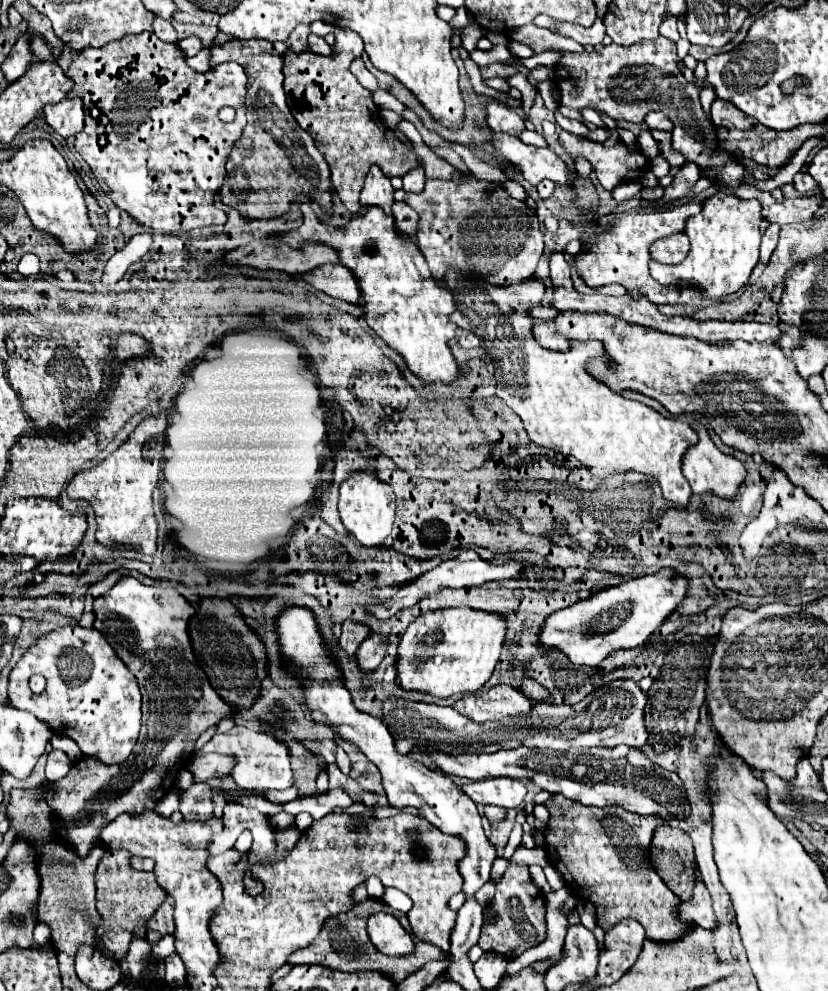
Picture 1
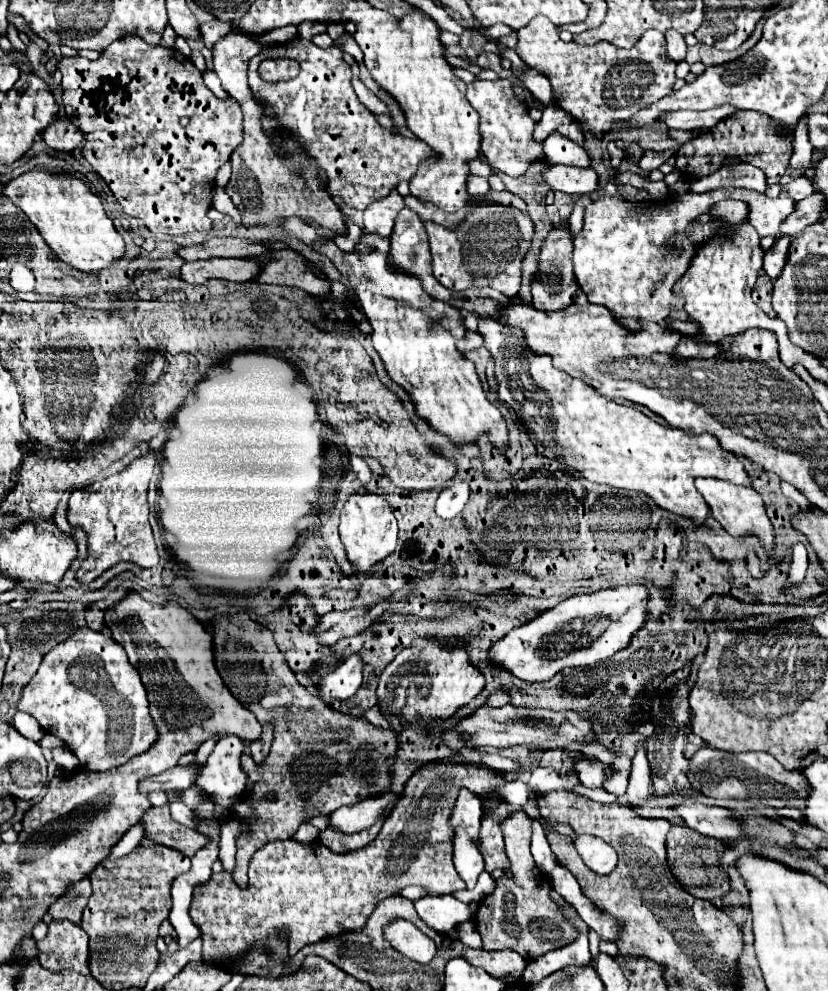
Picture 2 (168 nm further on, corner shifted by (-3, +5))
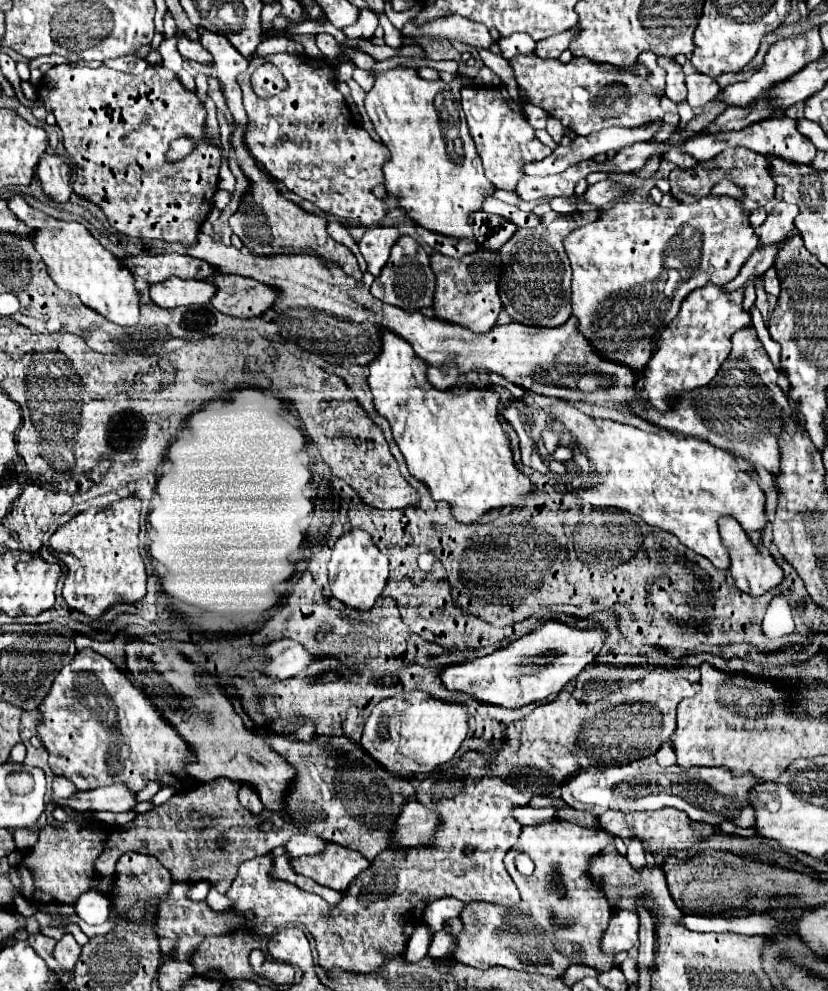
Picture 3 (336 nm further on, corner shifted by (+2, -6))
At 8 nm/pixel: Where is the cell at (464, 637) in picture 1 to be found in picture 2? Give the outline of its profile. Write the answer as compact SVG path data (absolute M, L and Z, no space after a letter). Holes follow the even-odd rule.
M415 637L409 647L405 647L381 673L379 677L379 705L385 715L397 715L413 721L415 715L423 719L451 717L459 707L467 705L485 687L485 675L471 661L469 643L463 637L453 639L453 647L437 637ZM407 673L425 673L427 685L415 685L407 681Z

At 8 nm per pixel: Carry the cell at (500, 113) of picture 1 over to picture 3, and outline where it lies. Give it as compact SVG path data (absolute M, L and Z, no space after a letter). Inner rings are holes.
M504 86L462 88L462 110L466 114L470 136L476 144L476 150L484 164L486 176L496 188L504 188L504 190L512 192L516 182L524 176L524 174L520 174L520 166L534 162L534 160L542 160L552 152L548 146L544 146L534 136L534 128L528 124L522 108L514 102L514 98L508 94L508 90Z

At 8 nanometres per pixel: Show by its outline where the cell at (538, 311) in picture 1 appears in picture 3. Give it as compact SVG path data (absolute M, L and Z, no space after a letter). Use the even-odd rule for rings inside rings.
M402 236L396 246L392 248L390 260L384 266L384 272L380 272L380 276L374 280L370 292L374 298L382 300L384 304L392 304L398 308L404 308L406 312L414 312L414 310L422 310L432 306L432 296L434 296L434 272L430 268L430 258L428 252L410 236Z

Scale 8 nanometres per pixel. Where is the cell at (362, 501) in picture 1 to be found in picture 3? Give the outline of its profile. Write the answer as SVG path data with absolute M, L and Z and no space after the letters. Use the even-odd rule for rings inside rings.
M350 530L342 534L332 550L332 558L328 564L330 590L336 600L354 610L370 610L376 598L382 594L388 582L388 556L382 554L370 540L370 536L362 530Z

